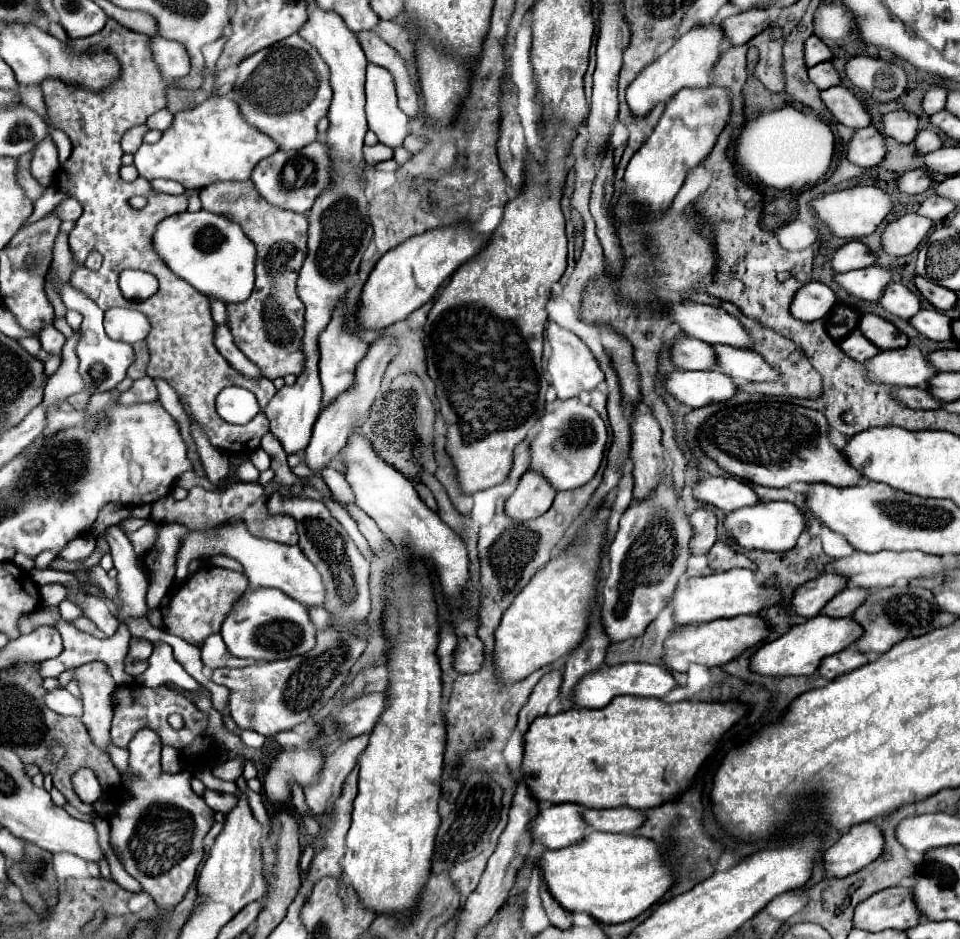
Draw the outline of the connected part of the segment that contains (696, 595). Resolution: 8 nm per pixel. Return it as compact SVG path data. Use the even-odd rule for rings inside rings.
M730 569L724 573L712 573L708 577L692 577L684 585L678 585L668 605L674 609L674 623L676 625L692 625L692 623L706 623L722 617L736 617L758 613L764 607L776 605L780 601L778 589L758 587L754 573L748 569Z

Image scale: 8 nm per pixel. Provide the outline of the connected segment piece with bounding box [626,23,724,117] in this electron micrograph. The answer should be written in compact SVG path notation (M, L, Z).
M714 23L690 29L688 33L680 35L680 39L672 45L672 49L666 51L662 57L658 57L652 65L642 69L642 73L626 89L626 101L628 101L632 115L646 117L656 107L656 103L670 101L680 89L708 87L710 85L708 71L714 67L714 63L720 57L720 43L722 41L724 41L724 33Z

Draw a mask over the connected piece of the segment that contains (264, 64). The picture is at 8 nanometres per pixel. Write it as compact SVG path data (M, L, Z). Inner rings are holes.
M292 35L270 49L250 55L238 65L234 101L238 103L242 117L258 131L272 137L280 151L298 151L318 139L316 125L326 117L332 101L328 77L328 65L318 51L300 35Z

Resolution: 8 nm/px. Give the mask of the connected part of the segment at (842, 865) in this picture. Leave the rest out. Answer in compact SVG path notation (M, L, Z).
M872 821L854 825L824 853L824 873L842 879L860 871L882 853L882 841L882 831Z

